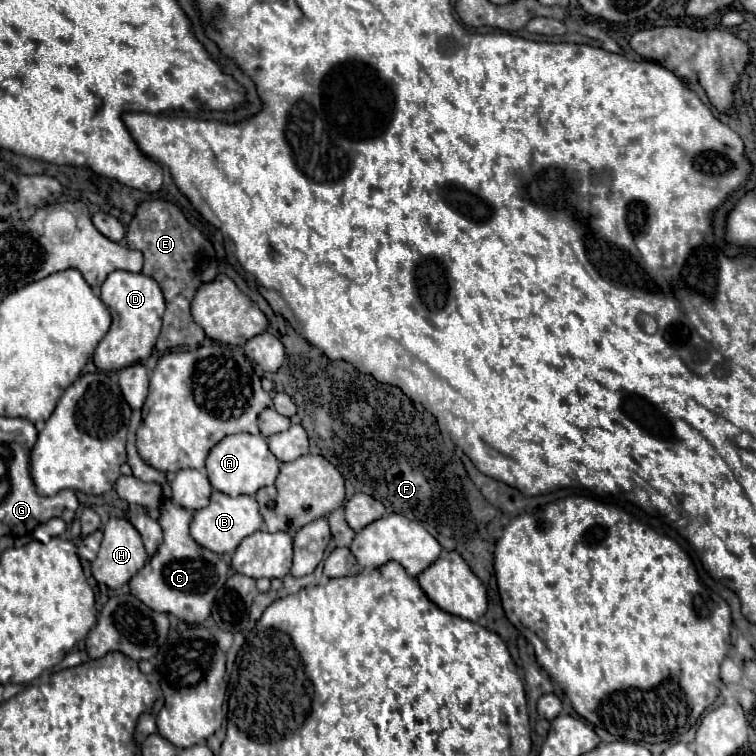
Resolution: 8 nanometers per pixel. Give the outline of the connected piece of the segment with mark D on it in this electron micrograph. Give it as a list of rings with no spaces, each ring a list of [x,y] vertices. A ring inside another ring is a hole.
[[[115,270],[107,276],[107,280],[101,286],[101,300],[109,308],[113,324],[93,354],[95,366],[105,372],[121,370],[129,364],[135,364],[151,356],[161,330],[161,316],[165,312],[165,300],[159,284],[141,272],[135,274],[135,272]]]

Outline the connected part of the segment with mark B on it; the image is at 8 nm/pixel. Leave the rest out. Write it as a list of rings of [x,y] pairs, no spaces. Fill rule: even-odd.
[[[213,492],[211,494],[211,504],[207,508],[201,508],[197,512],[193,512],[193,520],[191,520],[191,536],[197,544],[201,544],[203,548],[209,548],[215,554],[233,554],[237,544],[257,532],[261,528],[263,520],[259,514],[259,506],[257,500],[253,496],[227,496],[223,492]]]

